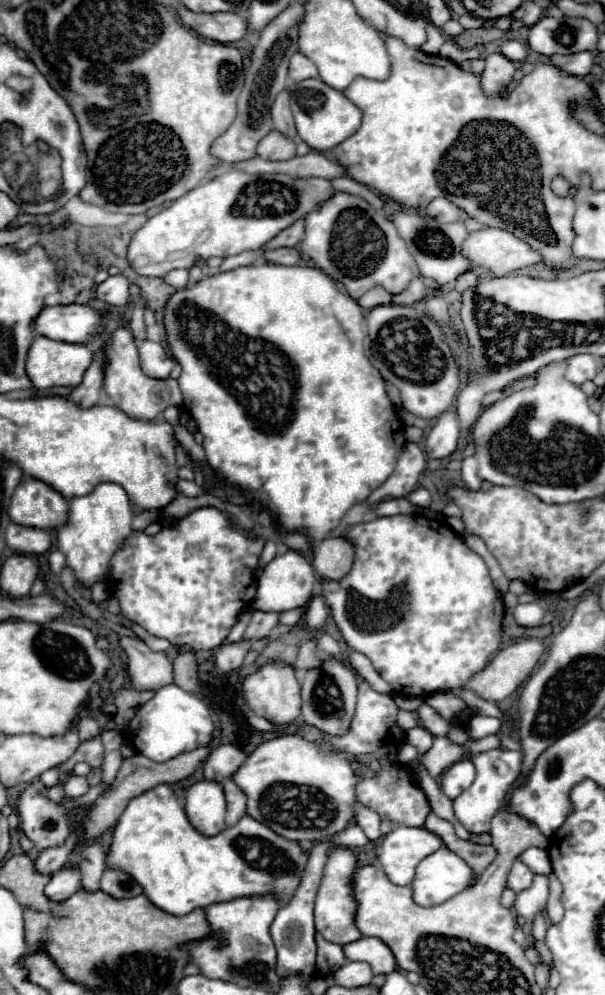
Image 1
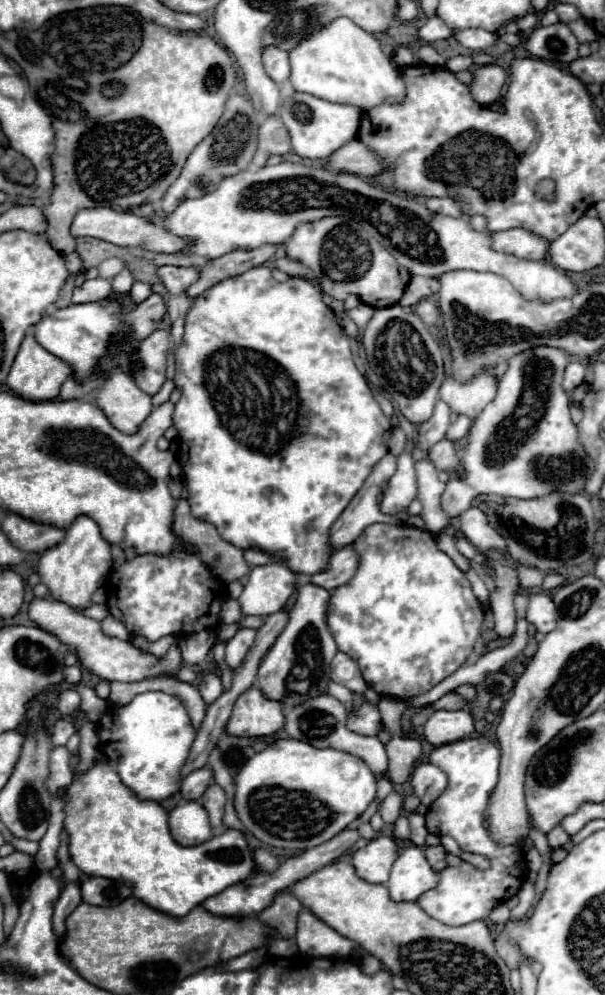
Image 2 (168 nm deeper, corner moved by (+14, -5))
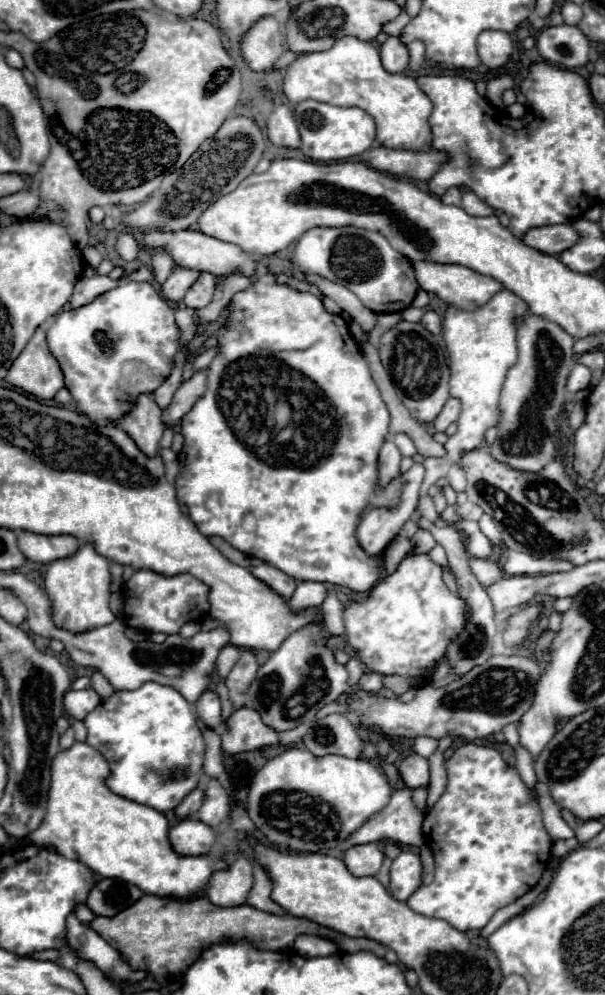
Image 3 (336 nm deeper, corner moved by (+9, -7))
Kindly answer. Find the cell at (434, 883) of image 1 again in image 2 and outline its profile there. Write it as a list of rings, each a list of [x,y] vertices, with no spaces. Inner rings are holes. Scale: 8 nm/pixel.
[[[409,846],[405,848],[397,860],[393,862],[393,868],[391,868],[391,876],[389,876],[389,894],[395,902],[415,902],[425,890],[431,890],[433,886],[437,886],[437,874],[429,862],[425,862],[425,854],[419,846]]]

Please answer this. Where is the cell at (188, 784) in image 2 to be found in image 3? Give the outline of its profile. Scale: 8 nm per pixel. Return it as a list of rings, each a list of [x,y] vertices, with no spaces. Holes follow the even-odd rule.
[[[194,788],[194,792],[190,792],[190,794],[182,800],[182,804],[178,804],[176,816],[178,816],[178,818],[196,816],[198,808],[202,806],[202,800],[204,800],[204,790],[202,790],[202,788]]]

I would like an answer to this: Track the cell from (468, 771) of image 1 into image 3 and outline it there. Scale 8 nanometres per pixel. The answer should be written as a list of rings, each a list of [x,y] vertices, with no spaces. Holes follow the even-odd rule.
[[[418,754],[408,756],[400,764],[400,774],[402,774],[402,780],[408,788],[428,788],[428,784],[430,784],[428,760]]]

